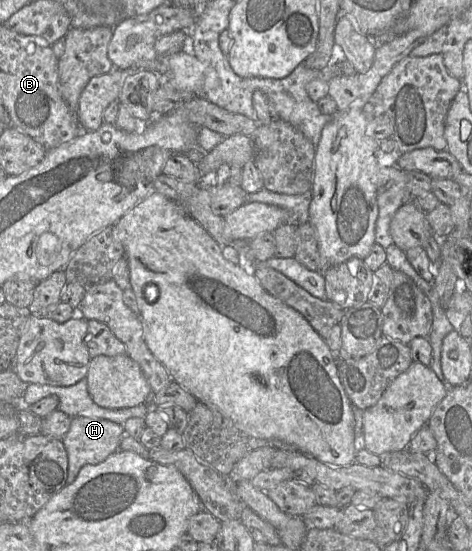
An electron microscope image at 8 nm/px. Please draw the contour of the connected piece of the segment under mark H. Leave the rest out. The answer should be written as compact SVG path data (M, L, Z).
M86 377L72 386L28 384L22 397L22 404L29 407L50 395L55 395L59 399L57 410L66 413L72 418L69 431L62 439L68 455L67 485L74 482L84 465L99 464L117 451L124 436L124 429L121 425L132 417L144 418L149 410L148 404L139 404L121 409L109 409L97 405L88 392Z

